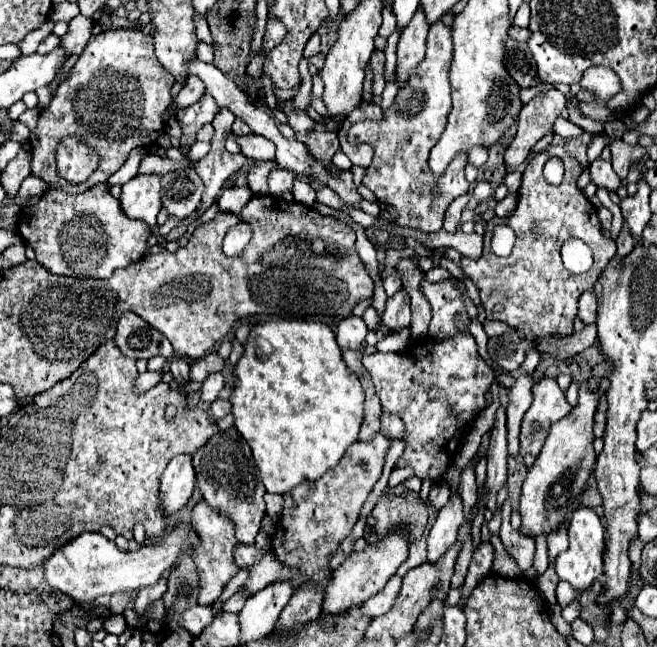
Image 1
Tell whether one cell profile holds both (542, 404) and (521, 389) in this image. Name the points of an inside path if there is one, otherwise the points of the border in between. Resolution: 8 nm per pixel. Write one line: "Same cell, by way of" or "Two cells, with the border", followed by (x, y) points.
Two cells, with the border (520, 453), (520, 427), (533, 401), (532, 387), (534, 383)

